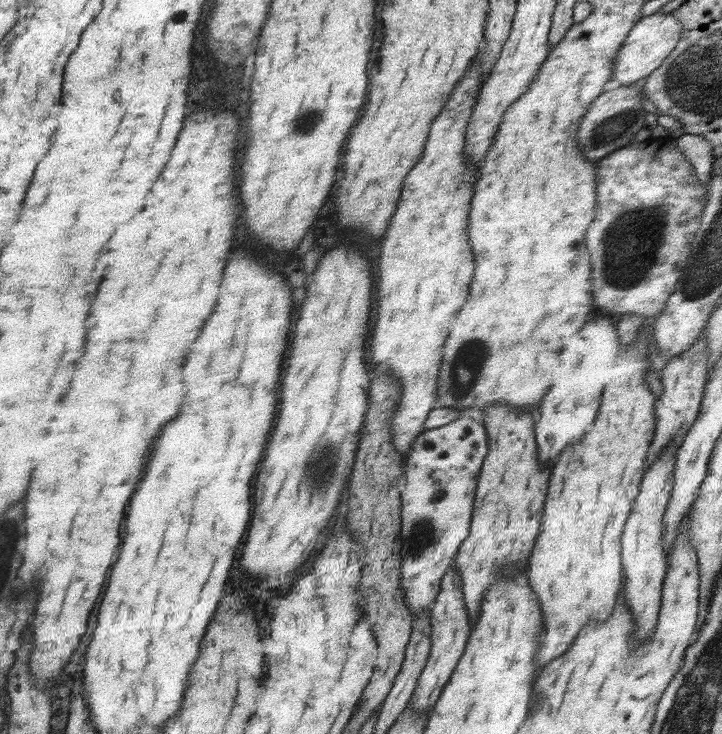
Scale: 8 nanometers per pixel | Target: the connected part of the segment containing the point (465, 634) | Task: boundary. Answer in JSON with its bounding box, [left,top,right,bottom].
[410,564,472,714]

